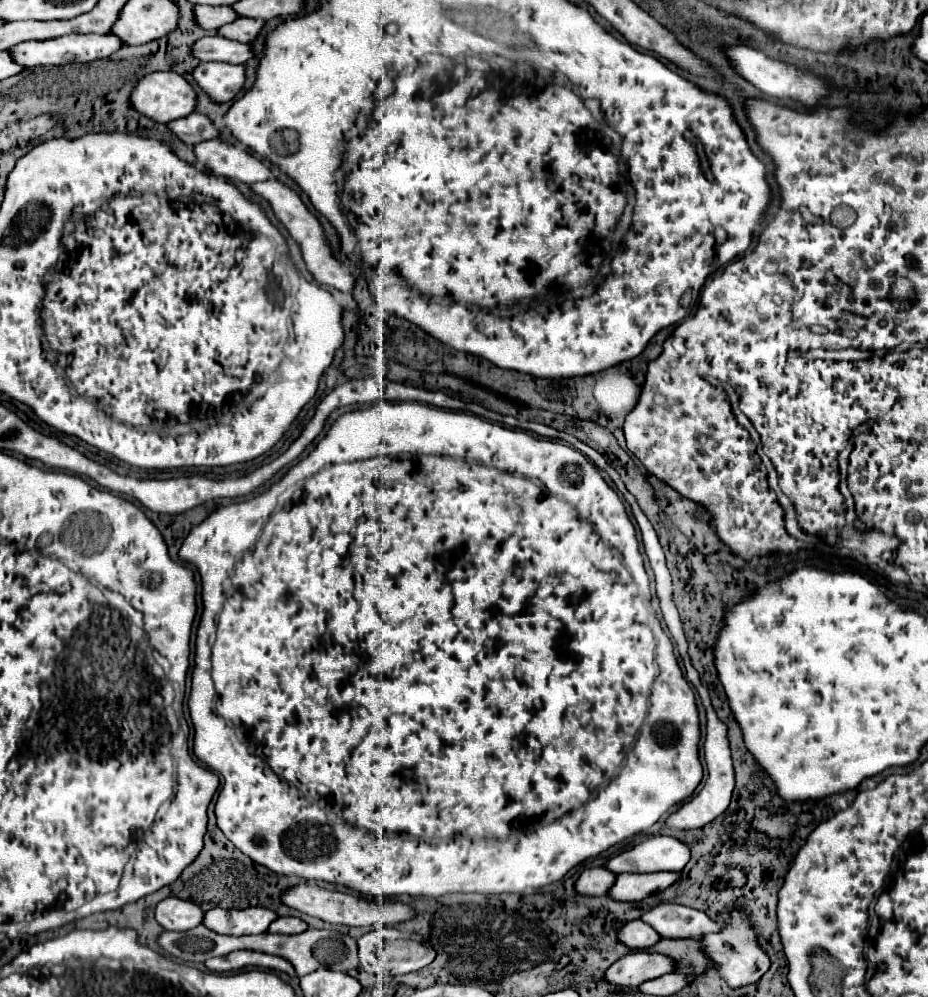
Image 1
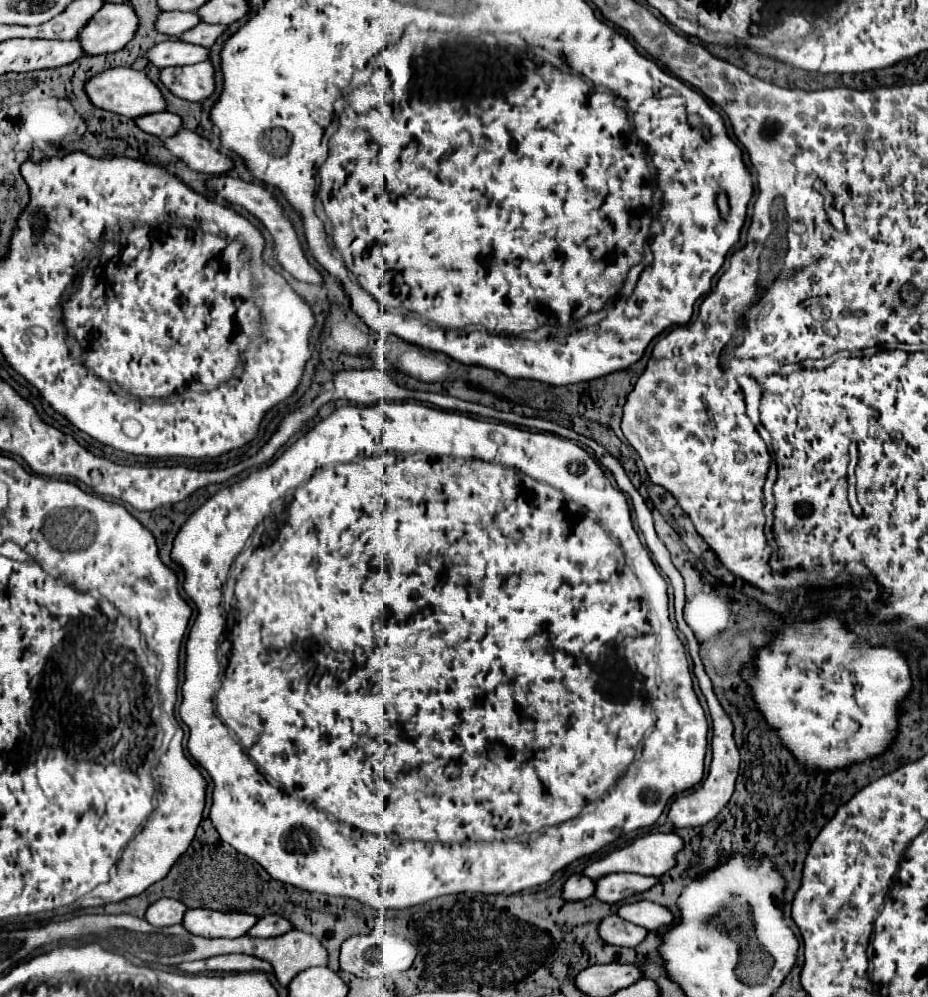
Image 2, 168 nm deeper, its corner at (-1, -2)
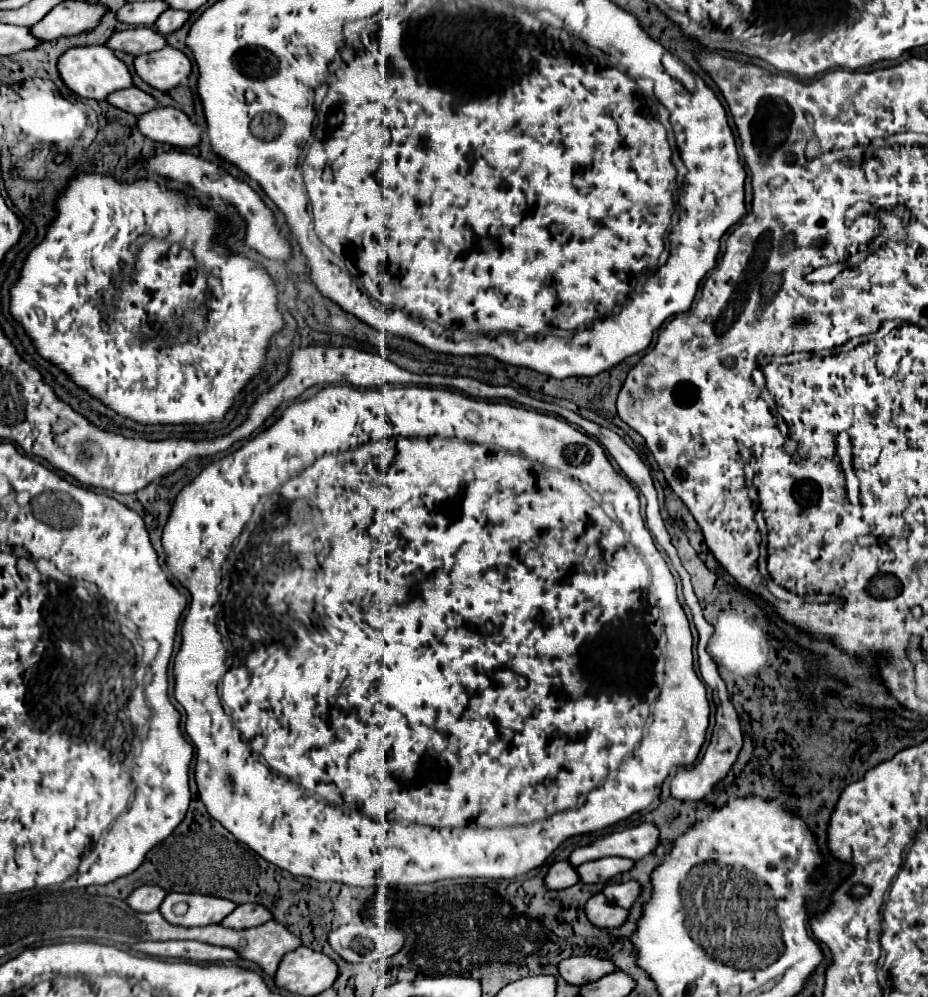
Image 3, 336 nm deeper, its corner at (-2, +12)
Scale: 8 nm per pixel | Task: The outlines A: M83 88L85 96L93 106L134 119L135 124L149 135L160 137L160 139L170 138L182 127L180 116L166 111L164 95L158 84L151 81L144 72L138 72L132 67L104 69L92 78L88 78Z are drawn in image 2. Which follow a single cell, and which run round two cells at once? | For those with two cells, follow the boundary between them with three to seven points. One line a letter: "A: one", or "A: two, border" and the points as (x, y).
A: two, border (165, 111), (159, 110), (157, 112), (145, 113), (142, 116), (133, 118)

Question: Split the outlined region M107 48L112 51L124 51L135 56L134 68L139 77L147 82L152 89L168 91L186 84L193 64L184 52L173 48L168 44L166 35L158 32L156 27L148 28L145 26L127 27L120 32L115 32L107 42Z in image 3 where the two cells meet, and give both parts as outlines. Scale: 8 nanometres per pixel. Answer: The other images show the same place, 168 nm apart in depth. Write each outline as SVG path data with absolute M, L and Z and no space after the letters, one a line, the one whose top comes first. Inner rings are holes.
M128 26L125 30L113 33L107 42L107 48L112 51L124 51L135 57L162 50L168 45L166 35L158 32L156 27L145 26Z
M168 45L162 50L135 57L135 72L152 89L168 91L186 84L193 64L184 52Z

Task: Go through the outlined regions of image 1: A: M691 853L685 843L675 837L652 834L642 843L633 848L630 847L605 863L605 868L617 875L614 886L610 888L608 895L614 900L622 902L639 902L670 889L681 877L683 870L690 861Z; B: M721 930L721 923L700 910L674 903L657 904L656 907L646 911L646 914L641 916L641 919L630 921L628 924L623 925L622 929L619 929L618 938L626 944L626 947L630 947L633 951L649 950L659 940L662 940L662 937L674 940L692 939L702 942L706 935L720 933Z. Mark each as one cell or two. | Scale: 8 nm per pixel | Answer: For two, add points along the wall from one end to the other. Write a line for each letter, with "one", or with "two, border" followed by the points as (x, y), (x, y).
A: two, border (680, 872), (662, 870), (616, 874)
B: two, border (641, 919), (649, 924), (661, 937)

